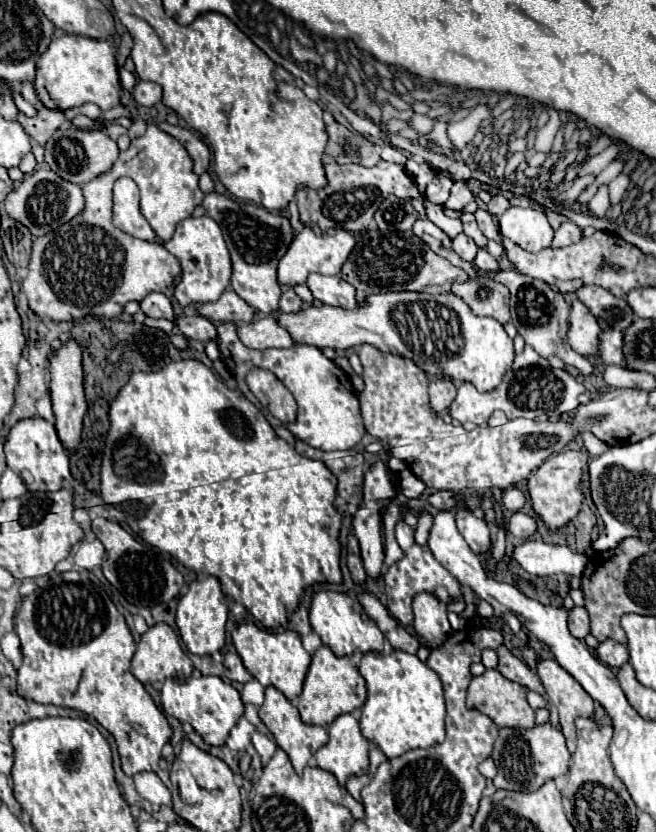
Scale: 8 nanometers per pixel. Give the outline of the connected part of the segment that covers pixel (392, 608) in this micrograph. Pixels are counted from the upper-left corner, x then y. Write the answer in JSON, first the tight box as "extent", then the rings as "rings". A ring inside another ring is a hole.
{"extent":[383,520,461,626],"rings":[[[399,520],[395,524],[395,538],[397,538],[399,546],[403,548],[405,558],[401,558],[399,562],[395,562],[387,570],[387,574],[383,576],[383,580],[385,580],[385,588],[387,588],[387,600],[389,600],[387,602],[387,608],[389,608],[389,612],[401,624],[413,626],[411,602],[421,592],[429,592],[435,598],[439,598],[441,602],[445,602],[445,604],[451,604],[451,602],[461,600],[461,584],[457,580],[453,580],[453,576],[443,566],[439,566],[439,562],[433,558],[433,554],[431,554],[431,550],[427,546],[419,546],[415,542],[415,530],[411,526],[407,526],[403,520]]]}

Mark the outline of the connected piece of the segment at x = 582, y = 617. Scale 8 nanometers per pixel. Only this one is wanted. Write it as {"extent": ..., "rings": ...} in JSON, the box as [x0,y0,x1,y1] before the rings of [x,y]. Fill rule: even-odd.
{"extent":[569,608,589,640],"rings":[[[573,608],[569,614],[569,632],[583,640],[589,634],[589,614],[585,608]]]}

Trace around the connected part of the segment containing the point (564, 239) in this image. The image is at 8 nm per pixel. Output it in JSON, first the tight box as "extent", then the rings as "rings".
{"extent":[551,222,581,248],"rings":[[[563,222],[557,230],[555,230],[555,236],[553,236],[553,242],[551,242],[551,248],[563,248],[563,246],[569,246],[569,244],[575,244],[577,240],[581,240],[581,228],[573,222]]]}

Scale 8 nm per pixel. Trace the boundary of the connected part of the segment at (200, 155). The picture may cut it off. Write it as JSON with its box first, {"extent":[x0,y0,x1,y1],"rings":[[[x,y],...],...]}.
{"extent":[157,122,209,176],"rings":[[[161,122],[161,124],[157,124],[157,126],[159,126],[163,132],[171,134],[173,138],[177,138],[177,140],[185,146],[187,154],[189,154],[191,160],[193,160],[193,172],[195,172],[197,176],[201,176],[203,172],[207,172],[207,168],[209,168],[209,148],[205,146],[205,142],[203,142],[193,130],[181,128],[181,126],[171,126],[171,124],[167,124],[167,122]]]}

